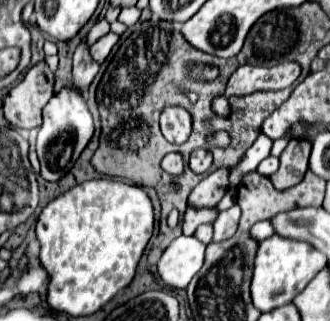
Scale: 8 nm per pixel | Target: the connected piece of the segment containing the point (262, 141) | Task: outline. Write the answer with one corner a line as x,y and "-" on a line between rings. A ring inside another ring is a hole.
260,134
260,136
256,138
256,142
248,148
246,156
242,158
242,162
240,162
236,168
232,168
232,172
230,172
230,186
232,186
232,188
238,186
238,182
242,180
242,176
246,176
248,172
256,170
256,166
258,166
264,158
270,156
272,144
274,144
272,138
268,138
268,136
264,136
264,134

